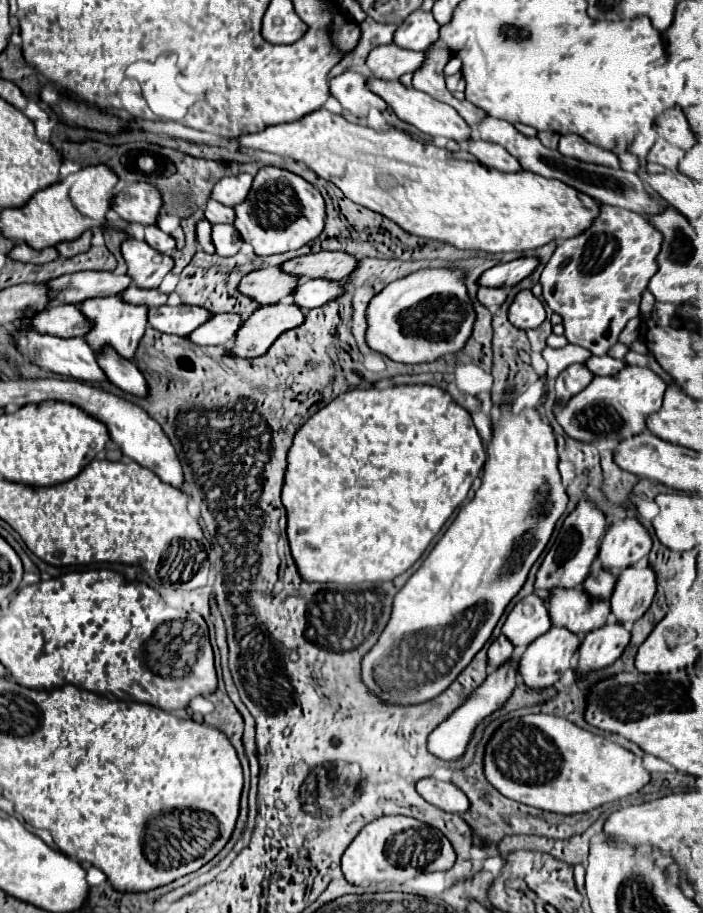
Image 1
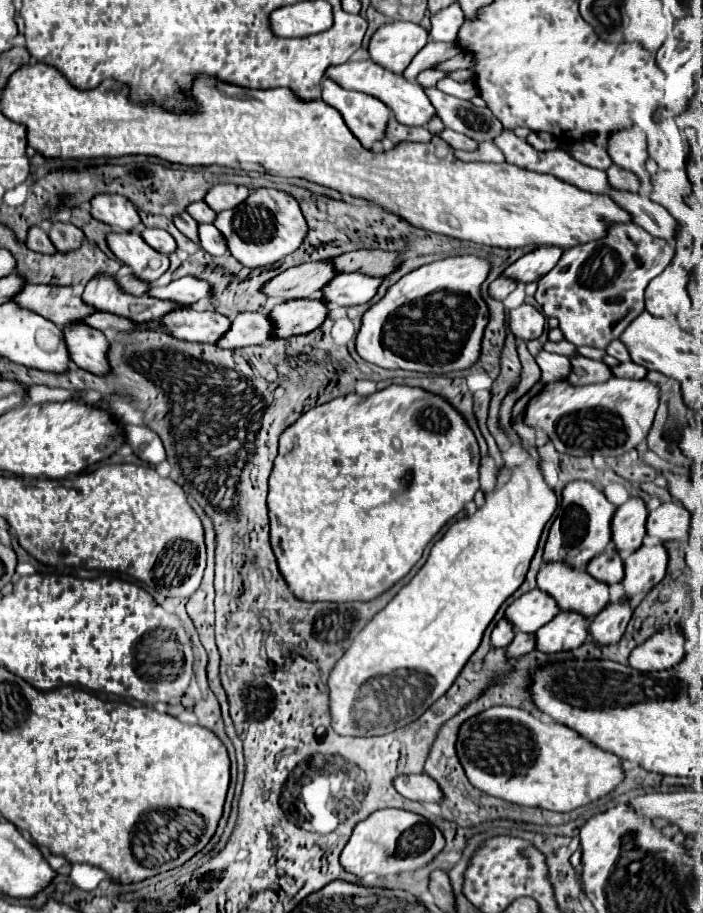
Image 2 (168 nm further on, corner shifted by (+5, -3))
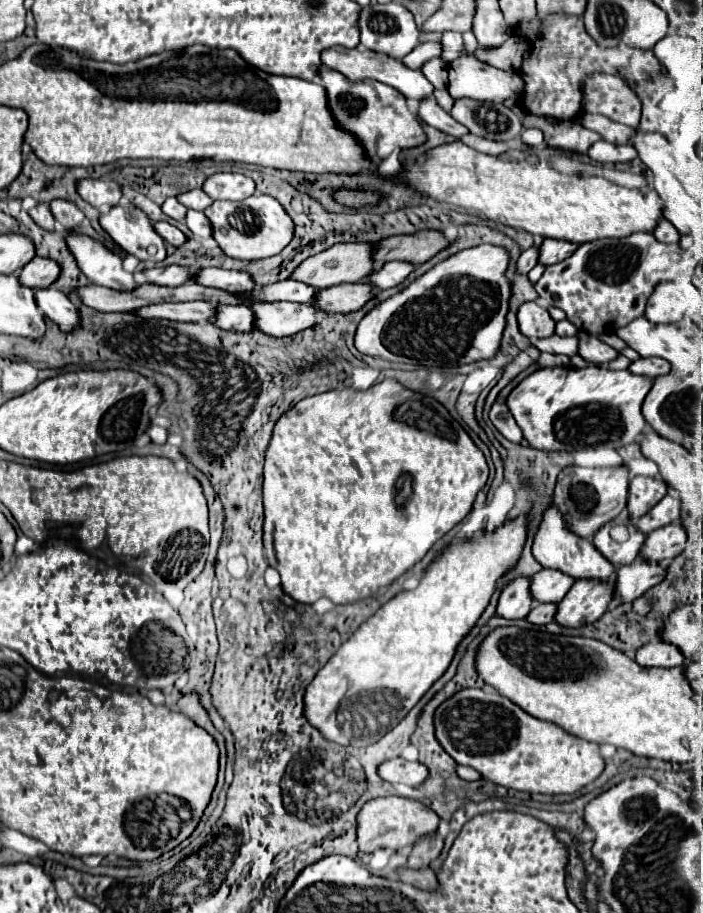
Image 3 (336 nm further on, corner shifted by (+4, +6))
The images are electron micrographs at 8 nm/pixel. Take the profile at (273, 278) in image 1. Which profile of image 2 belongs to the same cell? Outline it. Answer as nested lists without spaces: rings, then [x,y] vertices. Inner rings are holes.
[[[330,260],[300,264],[284,270],[282,274],[268,280],[262,292],[268,298],[296,300],[296,298],[318,298],[320,288],[336,276]]]

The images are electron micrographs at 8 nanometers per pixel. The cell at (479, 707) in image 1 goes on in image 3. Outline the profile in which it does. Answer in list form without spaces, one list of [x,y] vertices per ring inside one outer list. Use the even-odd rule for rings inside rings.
[[[535,603],[531,613],[527,615],[527,619],[529,619],[529,623],[545,625],[555,619],[555,613],[557,613],[557,603]]]

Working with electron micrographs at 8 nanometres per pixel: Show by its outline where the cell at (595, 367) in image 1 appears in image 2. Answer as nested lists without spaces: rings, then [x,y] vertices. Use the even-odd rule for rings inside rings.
[[[622,362],[610,370],[612,370],[612,376],[618,376],[618,378],[644,378],[646,376],[646,368],[634,362]]]

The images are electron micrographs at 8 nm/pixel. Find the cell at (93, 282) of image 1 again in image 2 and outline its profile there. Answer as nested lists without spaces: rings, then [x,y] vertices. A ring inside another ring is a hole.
[[[114,276],[114,280],[116,280],[116,284],[124,290],[124,292],[130,292],[130,294],[134,294],[134,296],[144,296],[146,292],[148,292],[148,284],[146,282],[142,282],[142,280],[138,280],[136,276]]]

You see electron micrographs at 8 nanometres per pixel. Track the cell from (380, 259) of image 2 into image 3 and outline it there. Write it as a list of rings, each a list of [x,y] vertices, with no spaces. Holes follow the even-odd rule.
[[[417,231],[413,235],[393,235],[381,241],[381,251],[377,251],[377,259],[381,259],[381,263],[409,261],[421,265],[439,251],[443,251],[445,247],[449,247],[449,243],[451,241],[447,241],[441,231]]]

